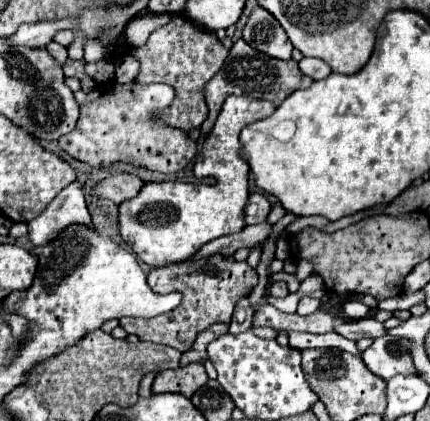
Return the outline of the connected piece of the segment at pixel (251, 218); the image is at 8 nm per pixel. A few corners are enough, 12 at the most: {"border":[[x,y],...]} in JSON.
{"border":[[253,193],[245,205],[245,225],[267,221],[271,203]]}

